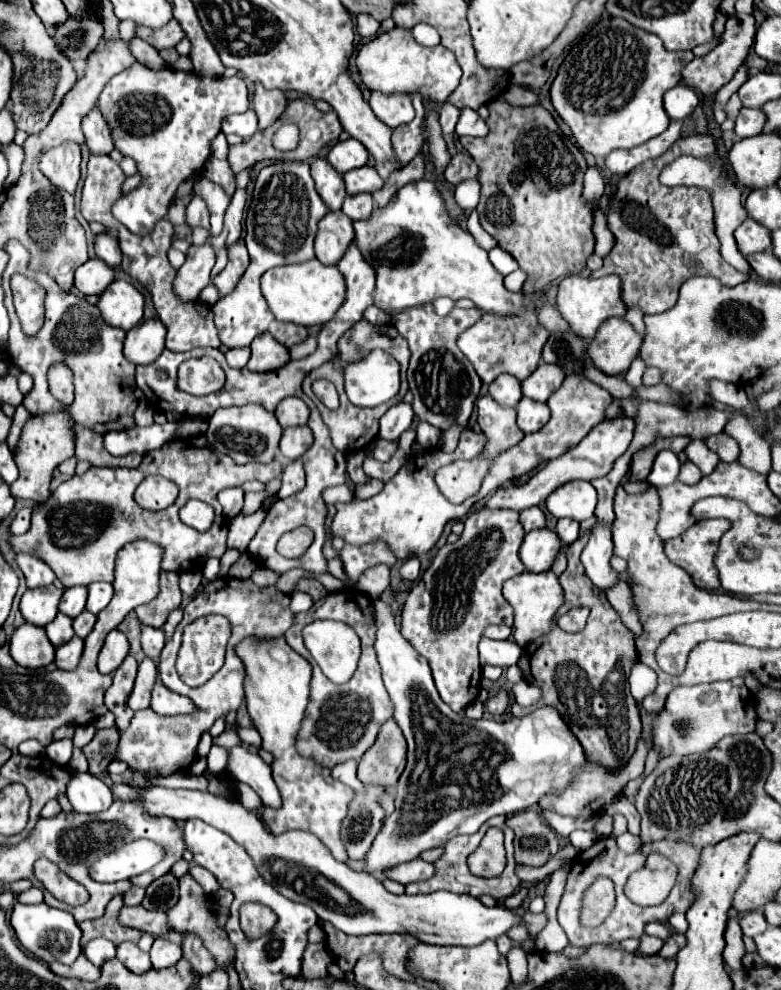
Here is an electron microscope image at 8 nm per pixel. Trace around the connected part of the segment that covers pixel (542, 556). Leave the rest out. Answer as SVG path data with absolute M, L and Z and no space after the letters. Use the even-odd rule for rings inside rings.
M534 529L526 533L526 539L520 547L520 559L526 571L542 573L552 567L554 557L560 551L560 539L550 529Z

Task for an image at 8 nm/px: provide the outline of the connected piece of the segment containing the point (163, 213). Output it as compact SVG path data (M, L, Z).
M134 63L120 75L112 77L104 87L98 103L110 127L114 147L122 155L132 157L136 161L138 173L142 177L142 183L138 185L138 189L130 191L128 195L122 195L112 207L114 217L136 235L148 235L150 231L154 231L158 221L168 217L168 209L172 205L172 199L180 183L194 179L202 171L208 157L212 155L210 143L220 133L222 119L232 113L246 111L250 105L246 83L240 77L202 77L196 73L184 73L176 69L154 71L140 63Z

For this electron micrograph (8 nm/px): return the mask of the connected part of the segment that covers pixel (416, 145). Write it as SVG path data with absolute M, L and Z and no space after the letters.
M420 93L413 95L412 104L416 112L414 121L408 125L396 127L392 133L394 155L384 163L376 163L376 171L382 175L384 181L390 177L390 173L394 173L396 169L402 169L408 161L412 161L426 141L420 131L420 123L424 119L424 105L422 105Z

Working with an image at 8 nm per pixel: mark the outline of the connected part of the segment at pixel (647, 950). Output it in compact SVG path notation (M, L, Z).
M642 935L640 937L640 953L642 955L656 955L662 949L664 941L660 937L650 937L650 935Z

